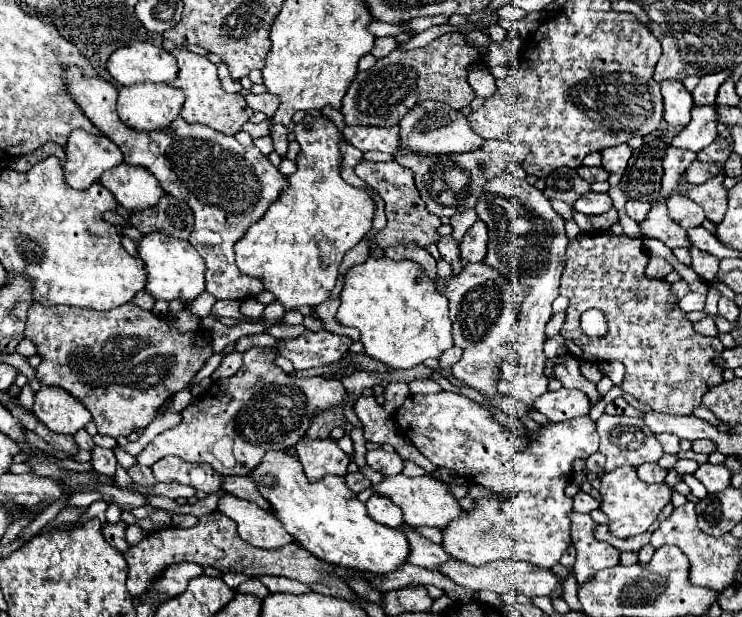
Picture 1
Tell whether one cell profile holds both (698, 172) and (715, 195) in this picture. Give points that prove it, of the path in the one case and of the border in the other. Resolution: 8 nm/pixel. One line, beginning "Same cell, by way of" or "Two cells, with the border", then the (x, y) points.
Two cells, with the border (694, 186), (703, 184), (707, 180), (714, 178), (714, 176), (720, 175), (722, 172), (724, 172)

